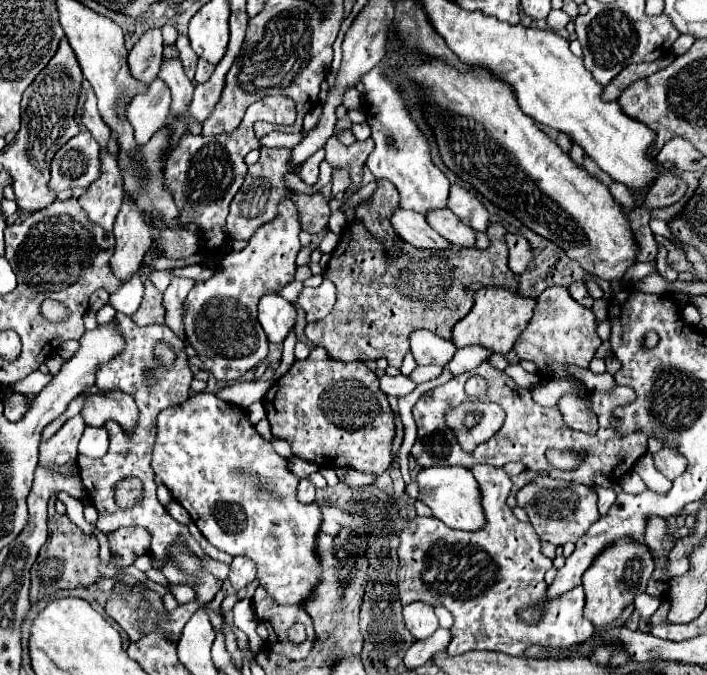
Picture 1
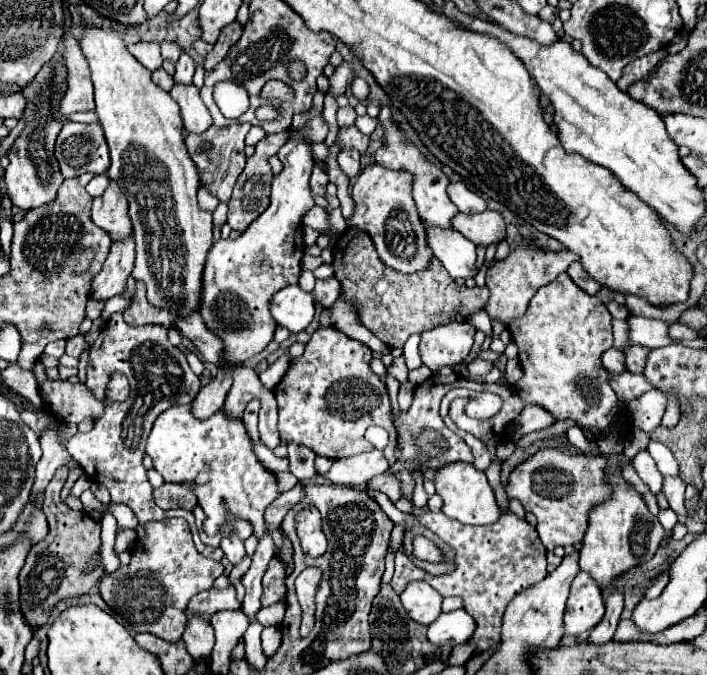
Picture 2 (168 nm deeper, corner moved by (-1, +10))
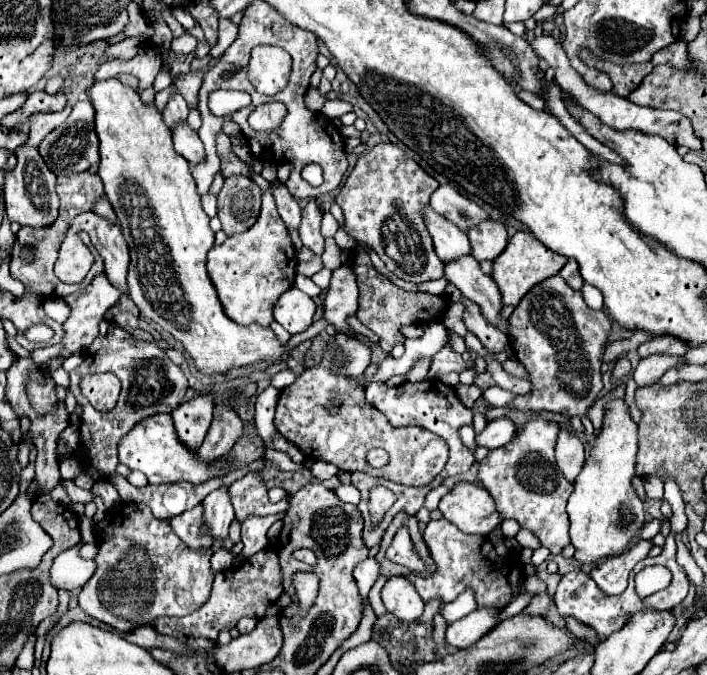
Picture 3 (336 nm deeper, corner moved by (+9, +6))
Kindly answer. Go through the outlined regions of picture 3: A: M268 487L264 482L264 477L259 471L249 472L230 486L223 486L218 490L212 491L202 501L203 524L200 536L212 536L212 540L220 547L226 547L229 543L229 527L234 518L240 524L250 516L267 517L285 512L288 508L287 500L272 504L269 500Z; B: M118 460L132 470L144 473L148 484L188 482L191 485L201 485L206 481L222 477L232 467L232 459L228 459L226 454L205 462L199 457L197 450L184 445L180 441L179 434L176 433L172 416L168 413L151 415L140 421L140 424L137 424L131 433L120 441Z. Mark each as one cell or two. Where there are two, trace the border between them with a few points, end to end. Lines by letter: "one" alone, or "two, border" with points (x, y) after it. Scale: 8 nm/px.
A: two, border (227, 486), (226, 492), (235, 517)
B: one

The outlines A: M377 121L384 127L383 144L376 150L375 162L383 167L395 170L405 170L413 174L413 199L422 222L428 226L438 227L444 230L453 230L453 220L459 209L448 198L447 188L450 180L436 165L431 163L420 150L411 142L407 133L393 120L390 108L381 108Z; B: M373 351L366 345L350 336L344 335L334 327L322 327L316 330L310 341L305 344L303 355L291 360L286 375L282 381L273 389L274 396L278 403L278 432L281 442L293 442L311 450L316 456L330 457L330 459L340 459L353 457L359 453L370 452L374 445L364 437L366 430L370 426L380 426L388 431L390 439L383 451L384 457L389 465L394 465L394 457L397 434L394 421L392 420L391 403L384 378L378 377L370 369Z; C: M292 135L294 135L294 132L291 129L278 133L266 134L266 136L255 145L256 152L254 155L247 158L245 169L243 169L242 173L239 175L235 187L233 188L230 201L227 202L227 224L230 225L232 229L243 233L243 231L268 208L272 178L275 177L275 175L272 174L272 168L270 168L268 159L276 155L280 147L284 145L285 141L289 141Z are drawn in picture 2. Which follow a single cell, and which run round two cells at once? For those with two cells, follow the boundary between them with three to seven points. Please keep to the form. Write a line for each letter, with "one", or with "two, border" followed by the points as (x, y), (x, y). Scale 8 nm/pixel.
A: one
B: one
C: one

